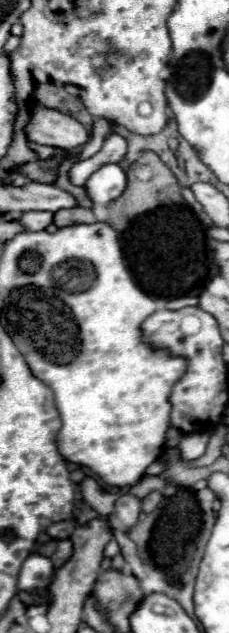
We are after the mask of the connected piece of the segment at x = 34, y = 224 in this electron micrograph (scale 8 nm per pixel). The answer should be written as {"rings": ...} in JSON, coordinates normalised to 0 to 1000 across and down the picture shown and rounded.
{"rings":[[[122,333],[79,343],[87,352],[105,352],[114,362],[131,365],[183,365],[236,349],[236,336],[192,336],[192,333]]]}

